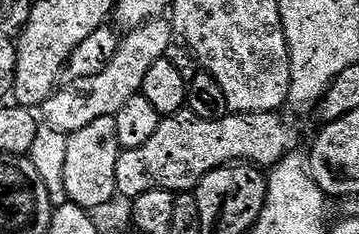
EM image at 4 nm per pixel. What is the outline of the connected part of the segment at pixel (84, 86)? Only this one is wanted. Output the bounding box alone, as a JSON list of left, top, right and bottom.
[39,17,171,133]

